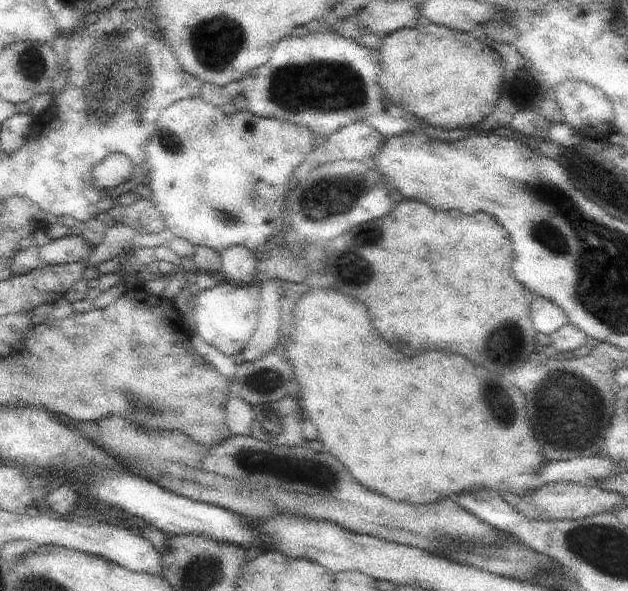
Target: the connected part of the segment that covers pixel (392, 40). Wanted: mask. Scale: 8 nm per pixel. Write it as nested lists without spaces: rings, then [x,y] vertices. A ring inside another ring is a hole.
[[[431,22],[421,23],[412,29],[398,29],[383,39],[379,49],[382,71],[378,77],[378,85],[394,105],[414,113],[420,121],[424,121],[424,126],[441,127],[442,130],[474,127],[494,111],[501,95],[504,63],[500,55],[490,47],[489,42],[482,43],[471,33]]]

